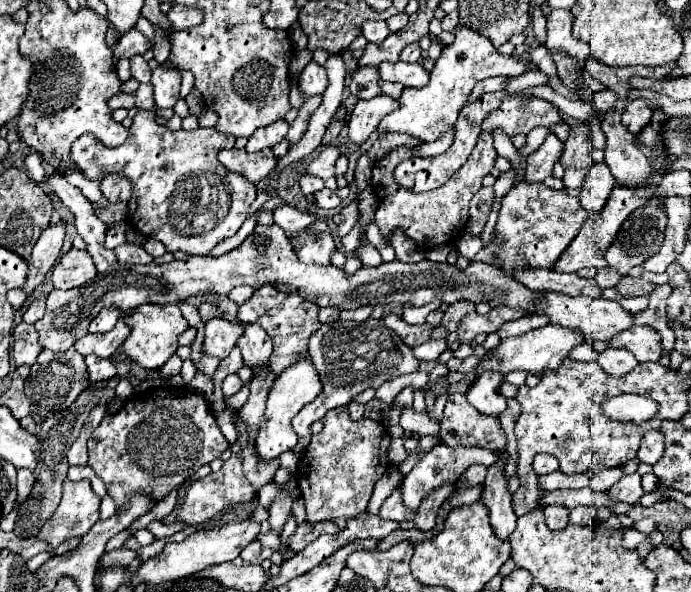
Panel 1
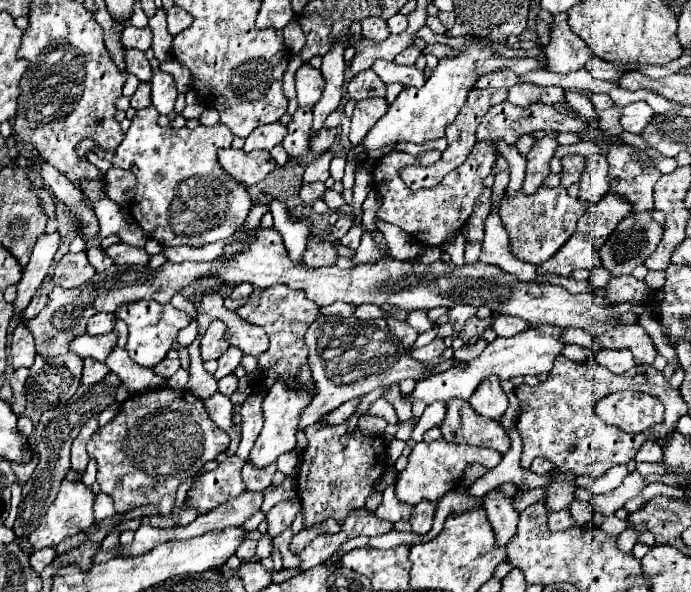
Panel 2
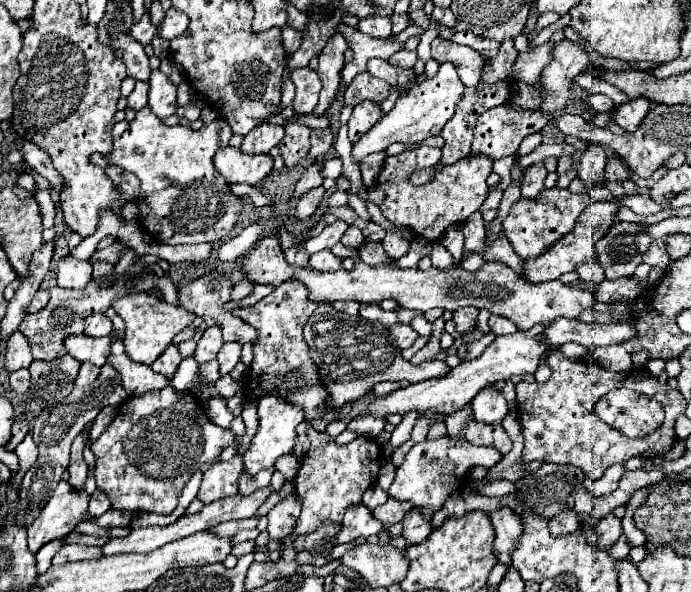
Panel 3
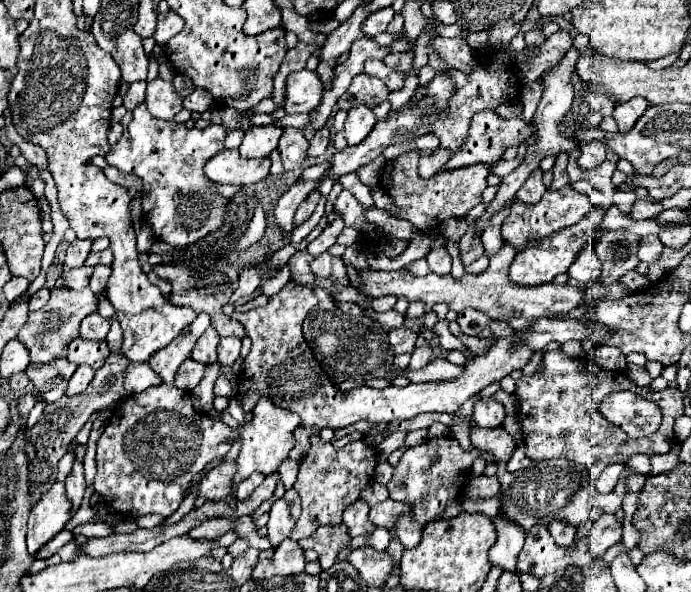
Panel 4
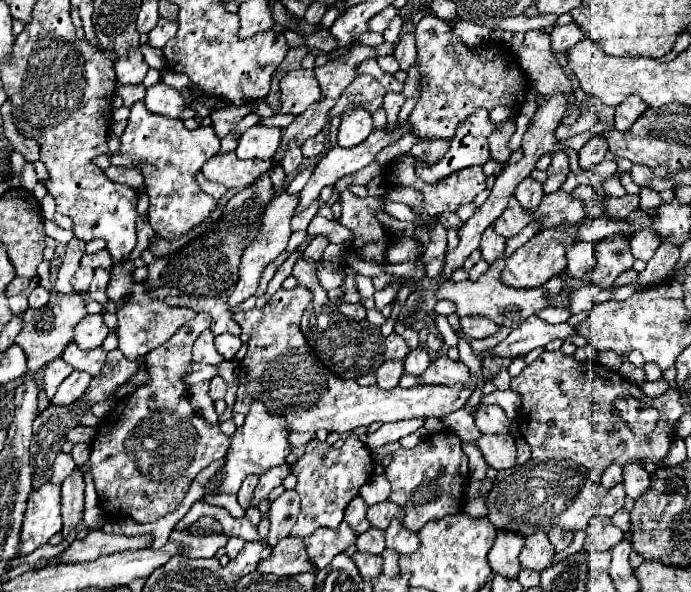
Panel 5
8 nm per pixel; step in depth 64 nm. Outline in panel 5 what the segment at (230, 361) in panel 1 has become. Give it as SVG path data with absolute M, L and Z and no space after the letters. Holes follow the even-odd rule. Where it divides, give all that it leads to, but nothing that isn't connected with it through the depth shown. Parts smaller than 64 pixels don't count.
M220 334L214 338L216 340L216 350L224 356L224 360L232 360L234 354L238 352L238 348L242 346L242 340L230 334Z

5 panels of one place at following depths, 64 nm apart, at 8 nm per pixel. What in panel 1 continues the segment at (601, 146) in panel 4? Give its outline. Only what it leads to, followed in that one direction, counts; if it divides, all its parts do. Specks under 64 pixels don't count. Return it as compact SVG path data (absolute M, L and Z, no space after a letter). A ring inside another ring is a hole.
M592 162L592 168L584 180L582 192L580 192L580 202L588 212L600 212L604 202L610 196L610 190L616 186L614 176L610 174L610 168L606 162Z

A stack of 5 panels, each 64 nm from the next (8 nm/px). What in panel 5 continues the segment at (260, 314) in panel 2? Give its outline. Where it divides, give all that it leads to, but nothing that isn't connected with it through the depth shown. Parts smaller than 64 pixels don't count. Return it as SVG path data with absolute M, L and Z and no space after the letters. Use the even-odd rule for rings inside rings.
M296 286L292 290L278 290L272 300L262 306L262 308L252 308L246 312L236 312L234 320L238 322L238 326L242 328L244 334L248 334L248 352L244 356L244 360L240 362L240 372L238 372L238 396L236 402L232 406L234 414L246 414L250 402L262 402L268 406L268 410L272 414L284 416L286 420L286 428L288 432L316 432L320 428L328 430L328 432L350 432L362 426L370 426L372 422L398 422L398 420L408 420L408 418L444 418L454 410L460 410L464 406L464 402L470 398L472 390L474 390L474 382L470 386L414 386L414 388L390 388L390 390L382 390L376 386L370 388L362 388L358 386L354 380L340 380L338 376L334 376L332 372L328 372L328 368L324 368L324 364L320 364L320 358L312 352L312 348L308 348L308 342L304 340L302 332L300 332L300 318L304 308L308 306L308 302L312 300L312 294L302 288ZM486 358L482 362L482 368L484 368L484 378L490 380L500 368L506 368L510 364L510 358Z

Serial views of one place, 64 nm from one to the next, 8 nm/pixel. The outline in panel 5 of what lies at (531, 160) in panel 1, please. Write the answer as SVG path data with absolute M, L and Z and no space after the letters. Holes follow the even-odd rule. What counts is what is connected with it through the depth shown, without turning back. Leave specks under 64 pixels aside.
M526 178L518 184L514 196L516 196L516 200L520 202L520 206L524 210L534 212L542 202L542 184L536 182L534 178Z

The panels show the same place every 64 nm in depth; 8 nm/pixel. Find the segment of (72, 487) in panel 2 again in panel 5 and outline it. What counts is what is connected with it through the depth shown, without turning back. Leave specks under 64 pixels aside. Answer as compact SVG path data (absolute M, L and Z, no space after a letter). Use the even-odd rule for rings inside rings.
M46 482L30 492L24 512L24 524L20 530L20 556L32 554L36 548L44 546L52 534L60 530L60 486Z

